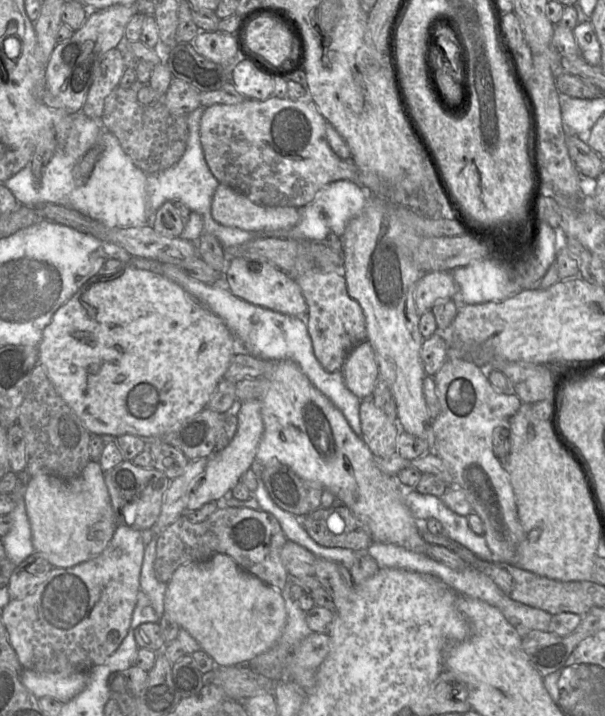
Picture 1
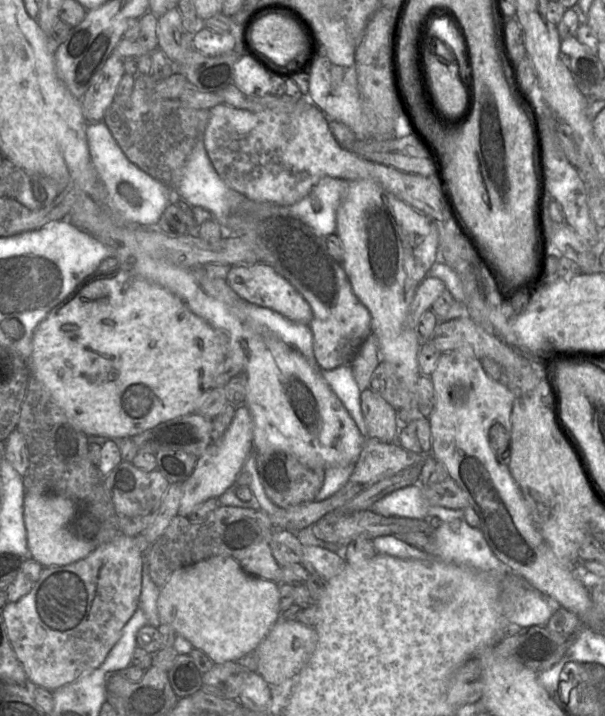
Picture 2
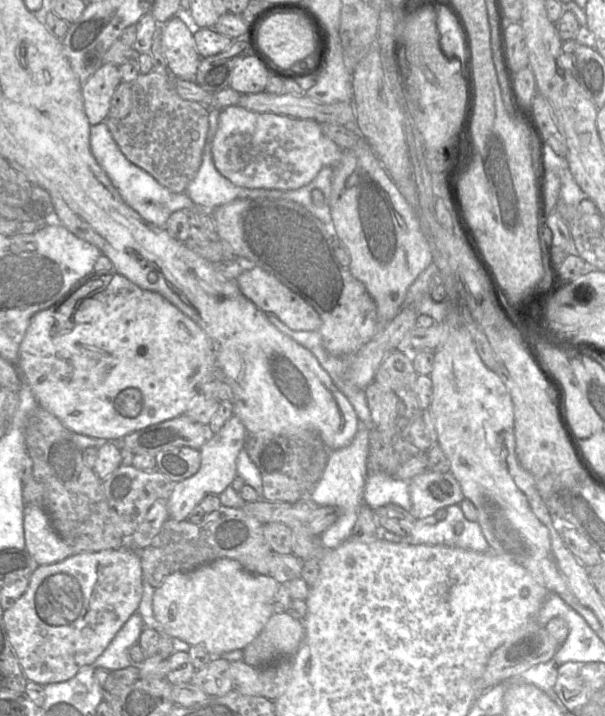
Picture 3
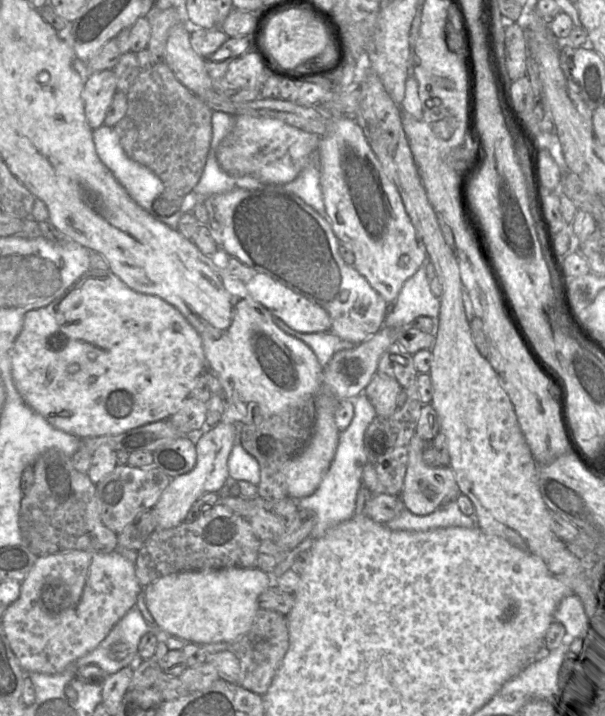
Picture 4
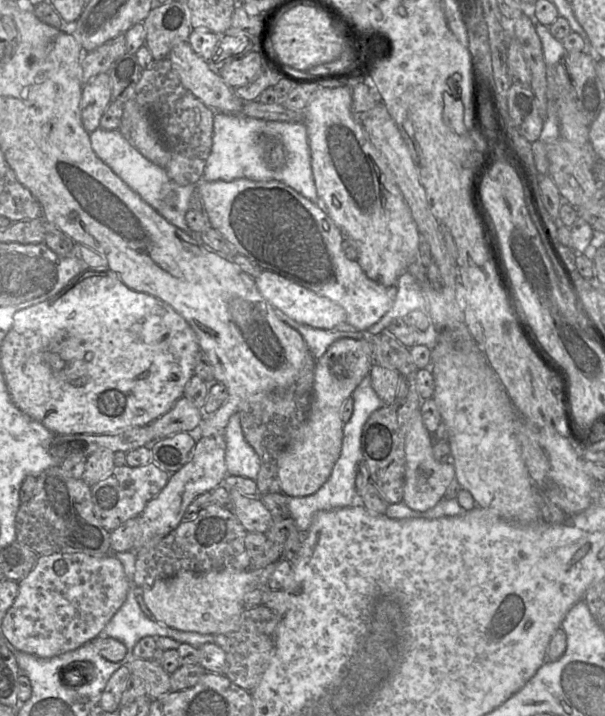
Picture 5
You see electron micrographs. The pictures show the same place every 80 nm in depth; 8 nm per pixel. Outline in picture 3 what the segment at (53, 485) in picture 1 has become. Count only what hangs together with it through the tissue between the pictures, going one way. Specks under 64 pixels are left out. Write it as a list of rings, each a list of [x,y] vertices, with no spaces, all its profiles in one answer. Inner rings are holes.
[[[25,505],[24,539],[28,553],[38,565],[60,562],[75,554],[51,526],[46,512],[36,505]]]

